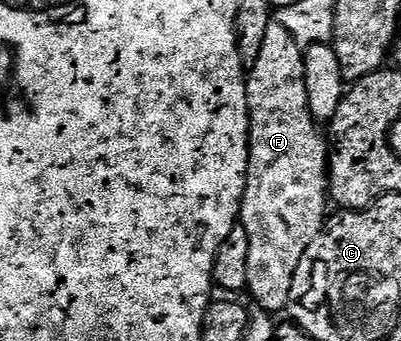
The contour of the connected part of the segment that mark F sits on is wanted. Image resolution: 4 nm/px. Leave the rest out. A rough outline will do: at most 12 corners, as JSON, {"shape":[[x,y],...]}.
{"shape":[[278,22],[246,72],[247,295],[277,314],[324,227],[330,148]]}

